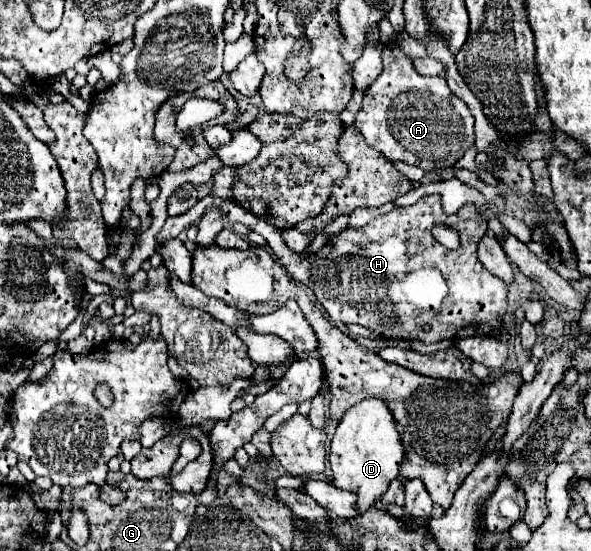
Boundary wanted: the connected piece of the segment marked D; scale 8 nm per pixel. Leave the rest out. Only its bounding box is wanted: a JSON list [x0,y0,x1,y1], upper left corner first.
[329,398,405,514]

